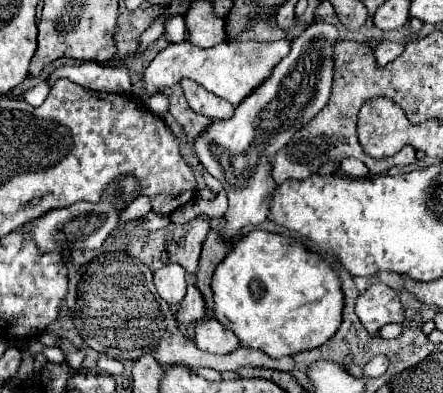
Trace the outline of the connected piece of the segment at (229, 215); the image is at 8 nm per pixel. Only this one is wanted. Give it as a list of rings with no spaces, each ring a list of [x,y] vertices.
[[[311,23],[299,37],[291,41],[291,51],[273,69],[273,75],[247,97],[235,115],[227,121],[213,121],[211,127],[197,139],[197,155],[207,173],[221,181],[229,207],[223,215],[227,221],[219,235],[225,241],[239,237],[239,231],[247,225],[259,225],[267,219],[271,193],[275,181],[271,177],[271,157],[299,131],[331,95],[333,85],[333,45],[339,39],[337,29],[329,23]]]

